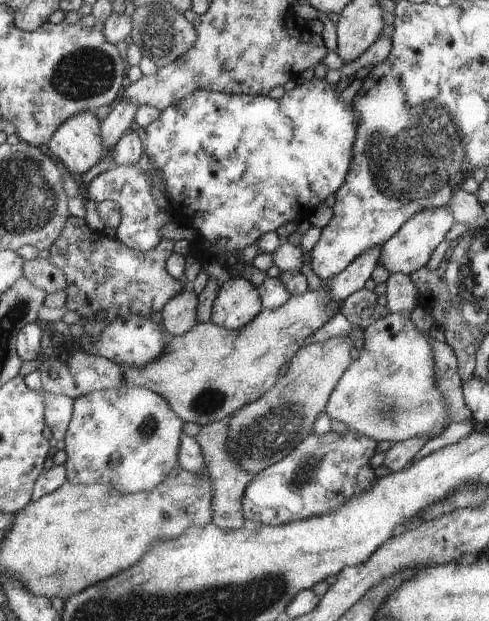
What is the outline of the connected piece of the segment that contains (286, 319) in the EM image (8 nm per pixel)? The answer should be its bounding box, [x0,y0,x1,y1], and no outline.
[122,283,342,427]

